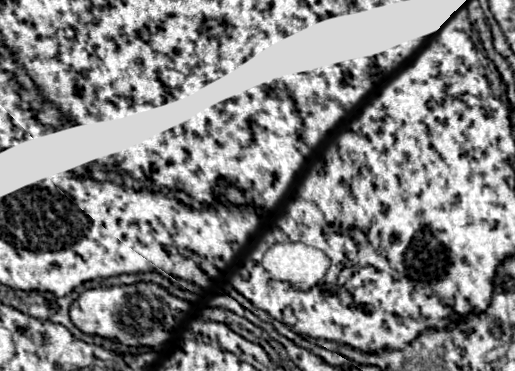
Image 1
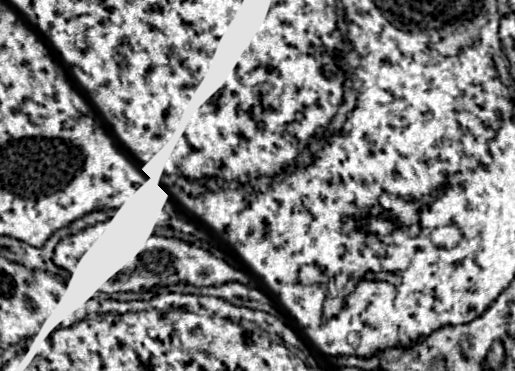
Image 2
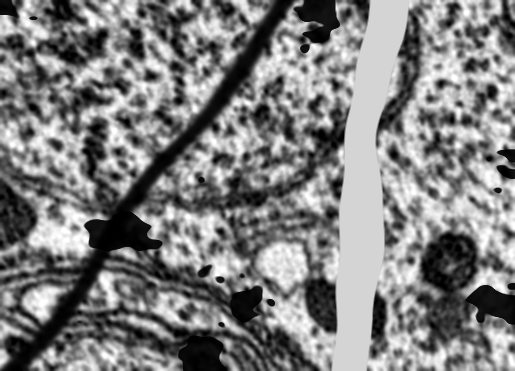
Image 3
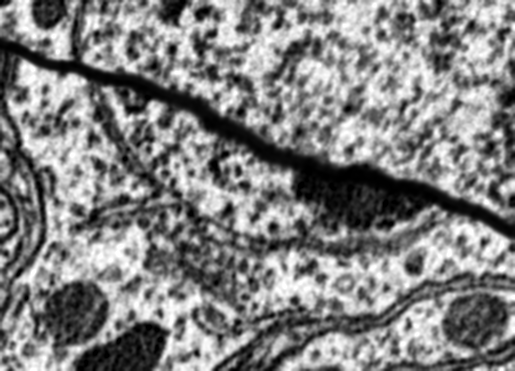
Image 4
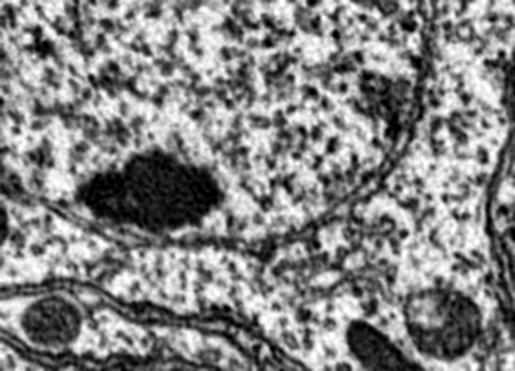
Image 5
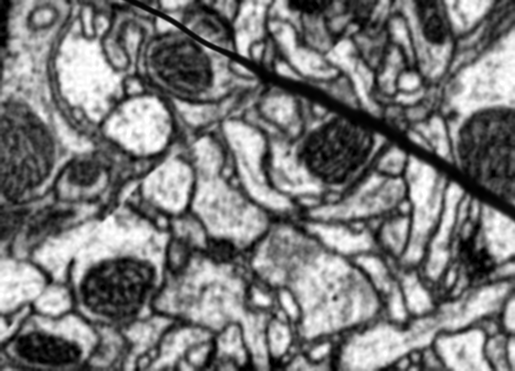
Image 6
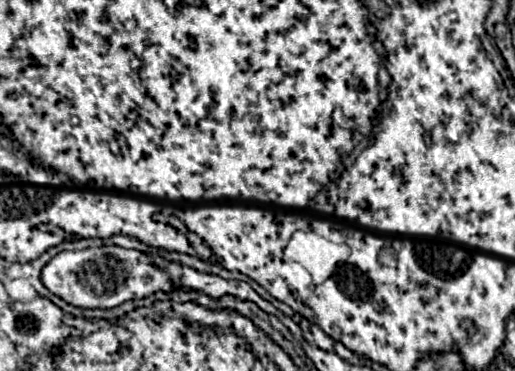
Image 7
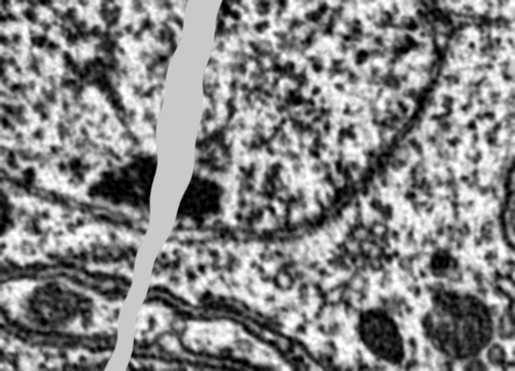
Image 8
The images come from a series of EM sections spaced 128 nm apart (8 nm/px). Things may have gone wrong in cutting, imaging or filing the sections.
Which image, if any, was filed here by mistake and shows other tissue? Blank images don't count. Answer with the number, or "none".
6

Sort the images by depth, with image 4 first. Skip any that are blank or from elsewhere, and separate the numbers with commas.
4, 5, 8, 3, 7, 1, 2

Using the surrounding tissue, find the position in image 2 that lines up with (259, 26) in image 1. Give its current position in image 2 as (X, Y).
(266, 49)

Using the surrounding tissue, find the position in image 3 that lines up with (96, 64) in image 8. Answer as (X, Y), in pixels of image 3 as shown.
(111, 79)

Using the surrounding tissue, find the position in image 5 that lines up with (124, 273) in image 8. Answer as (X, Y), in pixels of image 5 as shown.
(133, 276)

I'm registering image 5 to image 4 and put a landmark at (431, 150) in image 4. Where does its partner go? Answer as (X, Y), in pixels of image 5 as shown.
(76, 129)

